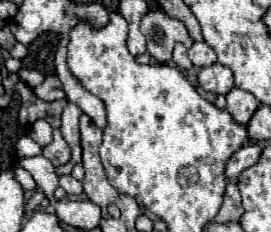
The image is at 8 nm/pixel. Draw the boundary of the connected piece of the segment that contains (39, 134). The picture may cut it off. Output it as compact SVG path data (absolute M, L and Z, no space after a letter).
M36 120L36 122L32 124L28 136L30 136L38 146L44 146L44 144L48 144L48 142L52 140L52 128L50 128L50 124L44 122L44 120Z

